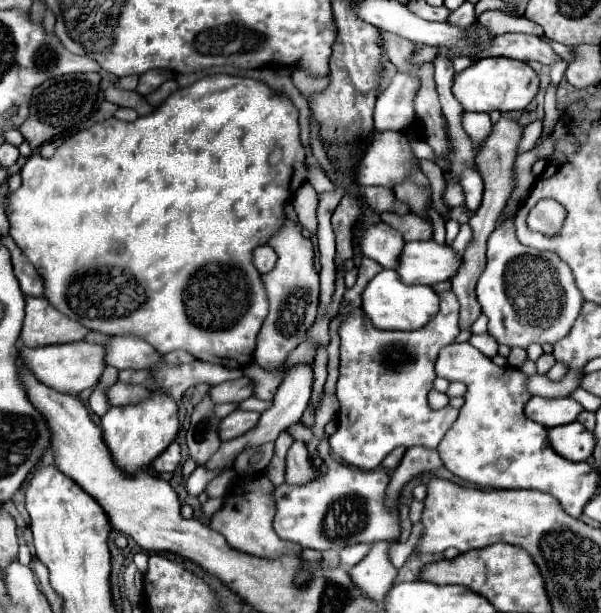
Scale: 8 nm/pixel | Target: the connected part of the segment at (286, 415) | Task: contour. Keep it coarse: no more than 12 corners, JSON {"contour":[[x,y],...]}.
{"contour":[[312,365],[292,367],[256,427],[224,441],[206,469],[274,443],[298,423],[312,393]]}

